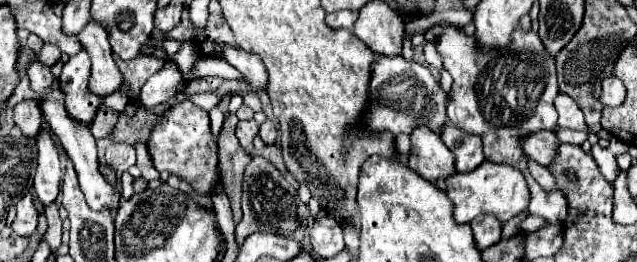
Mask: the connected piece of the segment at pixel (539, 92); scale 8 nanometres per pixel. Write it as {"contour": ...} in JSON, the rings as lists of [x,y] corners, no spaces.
{"contour":[[[452,26],[442,30],[436,48],[442,54],[444,68],[454,80],[446,108],[450,122],[482,138],[486,160],[516,166],[524,174],[532,194],[528,212],[560,226],[568,214],[568,202],[560,192],[546,192],[540,188],[532,174],[528,174],[528,156],[522,150],[522,138],[528,134],[556,128],[558,114],[554,98],[558,96],[558,82],[554,56],[546,52],[534,30],[524,32],[522,28],[512,32],[512,46],[508,46],[508,50],[492,50],[492,54],[480,54],[480,50],[476,50],[476,38]]]}

